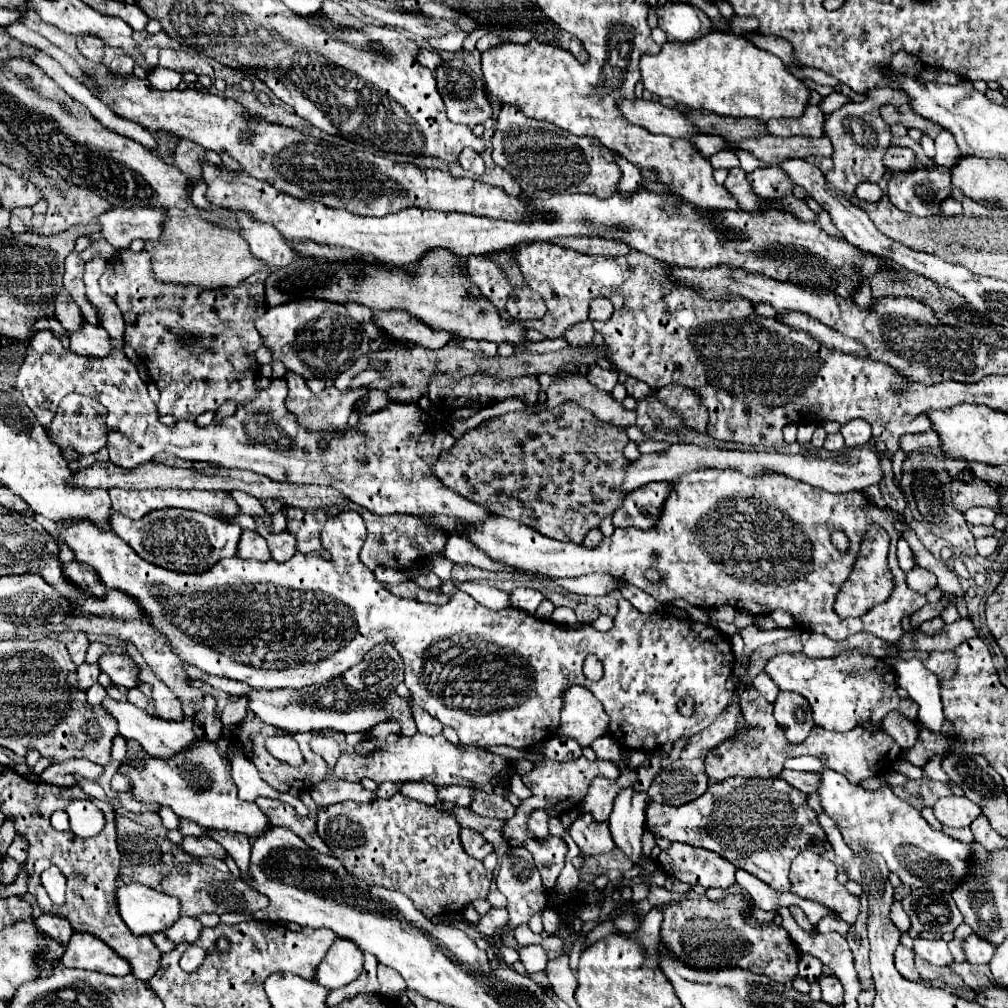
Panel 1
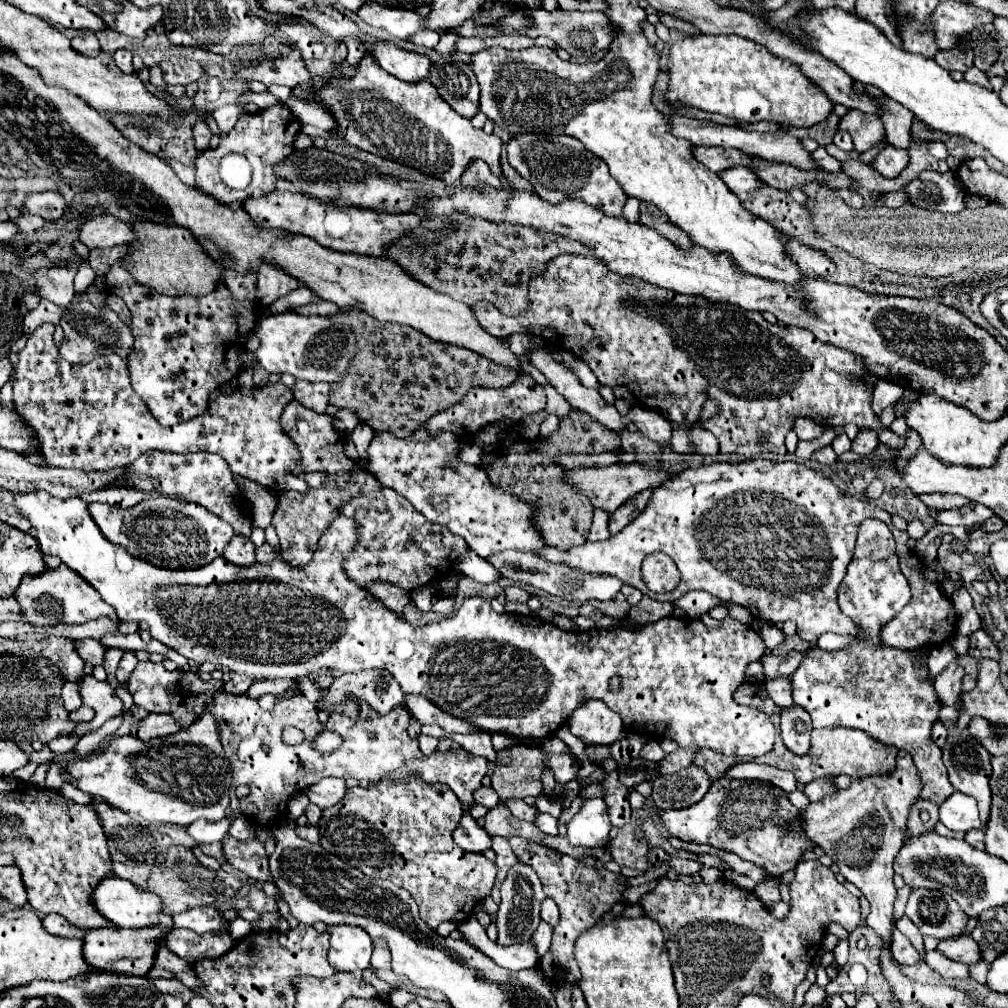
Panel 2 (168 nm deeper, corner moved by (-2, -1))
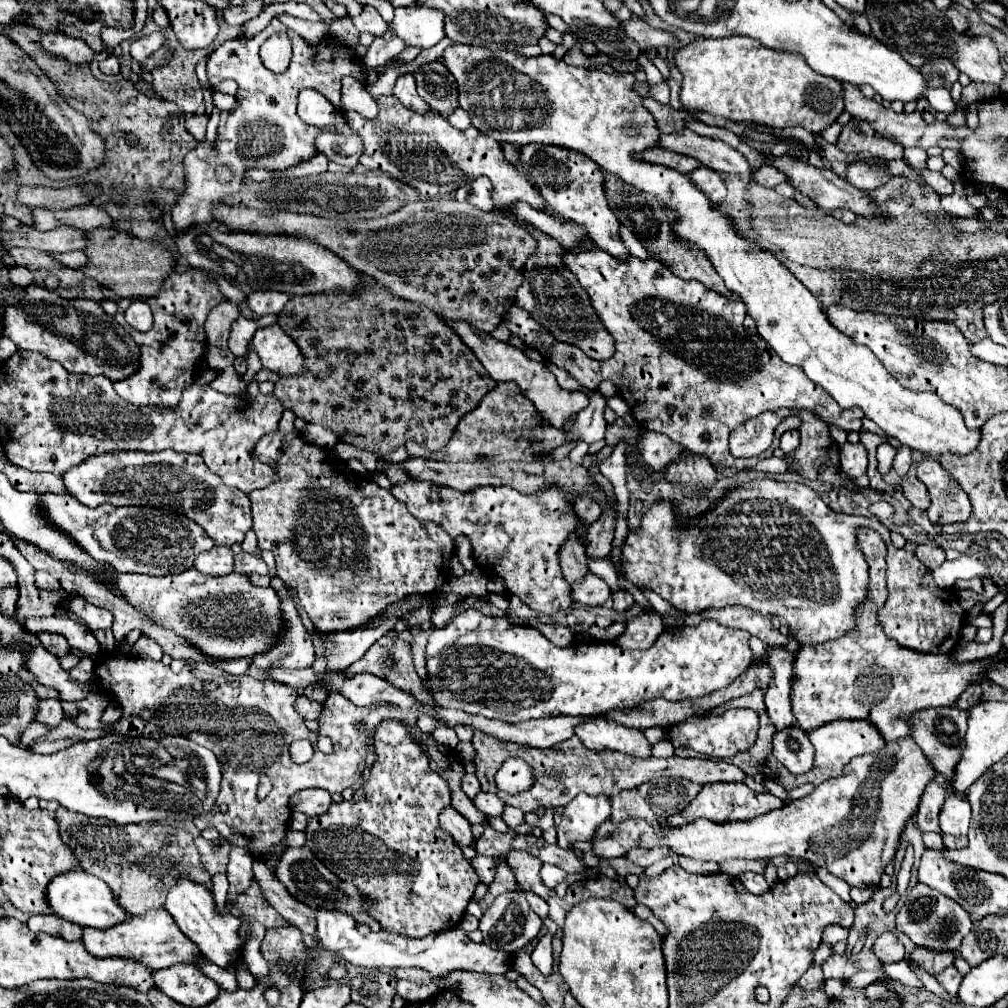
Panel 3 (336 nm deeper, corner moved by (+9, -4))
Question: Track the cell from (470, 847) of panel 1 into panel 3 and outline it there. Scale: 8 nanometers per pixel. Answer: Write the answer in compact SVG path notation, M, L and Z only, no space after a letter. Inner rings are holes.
M445 808L439 816L439 826L451 834L451 838L457 844L471 844L471 824L455 810L455 808Z

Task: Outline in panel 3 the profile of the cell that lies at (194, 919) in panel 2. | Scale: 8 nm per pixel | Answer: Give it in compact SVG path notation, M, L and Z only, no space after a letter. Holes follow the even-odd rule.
M187 874L177 876L177 880L173 882L169 894L167 894L167 904L165 910L173 916L175 924L179 926L179 930L199 946L201 954L221 966L221 968L233 968L239 962L241 950L243 950L243 938L239 936L239 928L241 928L241 920L235 918L233 914L221 914L217 910L213 892L209 888L205 888L203 884L193 882Z

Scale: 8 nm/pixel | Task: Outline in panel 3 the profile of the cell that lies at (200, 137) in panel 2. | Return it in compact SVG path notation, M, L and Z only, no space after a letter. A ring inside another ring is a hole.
M191 114L191 116L187 118L187 130L195 136L197 142L205 140L205 126L207 126L207 122L209 122L209 116L207 116L207 114L201 114L201 116Z

